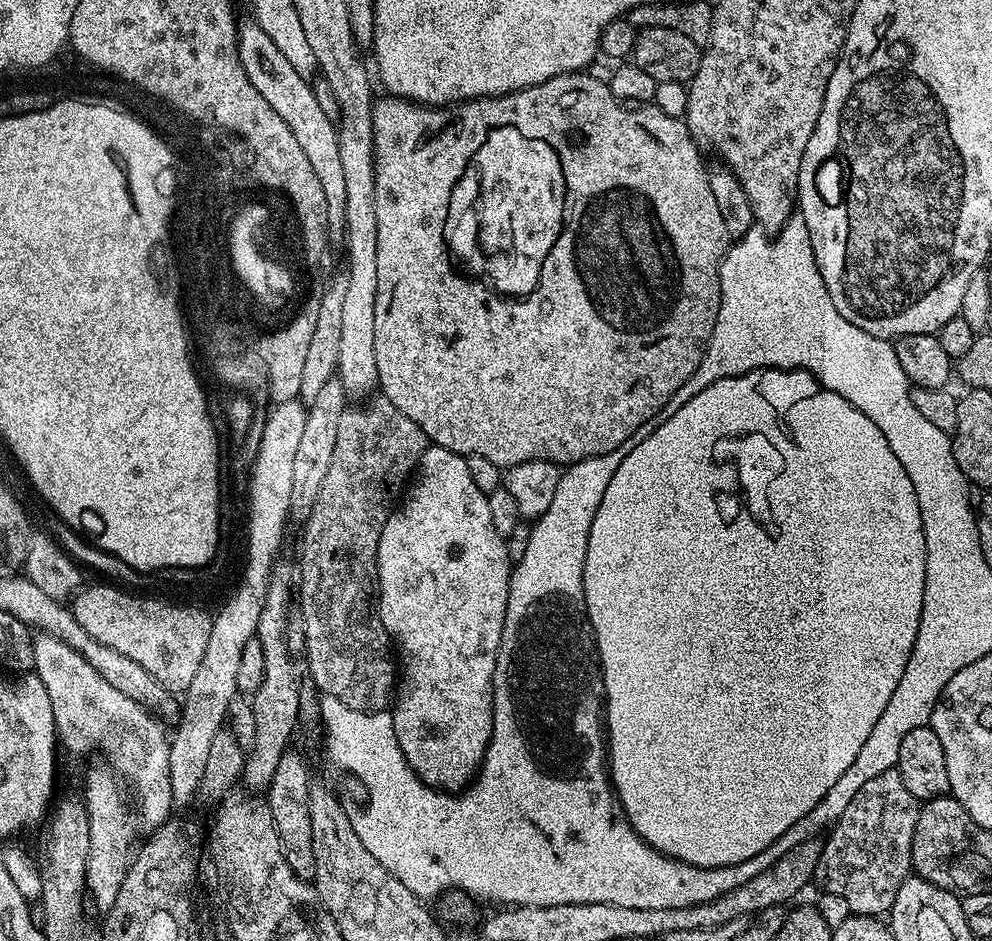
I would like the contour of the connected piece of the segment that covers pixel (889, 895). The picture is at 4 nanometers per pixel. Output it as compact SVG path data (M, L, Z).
M896 768L866 782L823 841L815 887L820 892L838 894L850 906L853 916L880 918L891 913L898 886L913 871L914 826L918 826L921 807L921 801L906 790L906 782L902 782L902 774Z

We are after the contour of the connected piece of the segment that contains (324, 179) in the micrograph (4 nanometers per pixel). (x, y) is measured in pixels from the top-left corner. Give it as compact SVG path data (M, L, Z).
M255 19L239 21L236 41L238 58L242 62L242 70L246 70L246 78L250 78L254 90L258 90L258 94L262 94L262 98L266 98L266 102L274 106L274 114L278 114L278 118L282 118L282 122L290 126L290 134L298 138L298 146L302 146L322 191L326 193L329 241L343 241L346 226L346 181L338 154L337 125L330 118L326 118L322 106L318 106L313 85L305 76L298 74L298 70L290 66L290 62L286 62L282 50L278 50L278 46L270 42L270 34L266 34L266 30L262 30L262 26L258 26Z

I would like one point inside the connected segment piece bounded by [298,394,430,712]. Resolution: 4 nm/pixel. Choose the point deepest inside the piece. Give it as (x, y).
(350, 657)

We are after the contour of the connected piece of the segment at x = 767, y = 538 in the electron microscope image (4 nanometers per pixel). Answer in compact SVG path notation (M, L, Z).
M756 368L753 372L741 376L731 376L713 384L706 384L693 391L690 402L672 408L652 430L645 440L637 439L624 452L618 470L614 470L614 478L610 478L610 486L606 486L606 494L602 494L602 502L598 502L598 514L594 514L594 522L590 526L590 542L586 546L584 610L596 641L596 654L604 681L605 702L602 715L606 721L610 779L619 807L628 823L653 850L671 860L692 864L695 868L733 868L736 864L762 854L766 846L782 838L782 834L786 834L786 830L790 830L794 822L806 818L806 814L810 814L810 810L814 810L814 806L818 806L818 802L822 802L822 798L830 794L830 786L834 786L834 782L838 782L838 778L846 774L846 769L854 763L854 758L858 758L858 750L862 750L870 730L874 730L874 722L882 718L882 710L886 710L886 702L890 702L890 694L894 694L898 681L906 670L906 662L910 662L914 638L918 638L918 622L922 618L922 594L926 586L926 534L922 526L918 494L914 494L914 482L910 482L902 462L898 462L898 454L894 454L886 438L882 438L882 430L878 430L878 426L874 426L874 422L870 422L870 418L866 418L862 410L850 406L850 402L846 402L842 394L820 387L815 376L811 376L809 372L798 368Z

